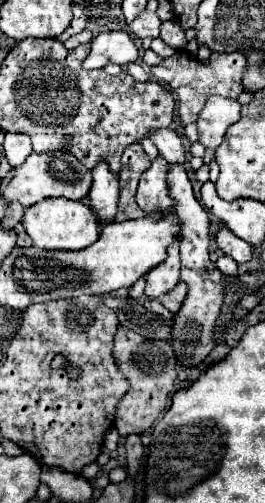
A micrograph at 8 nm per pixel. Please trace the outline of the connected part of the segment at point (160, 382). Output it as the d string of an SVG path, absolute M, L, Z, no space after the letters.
M118 328L116 336L114 336L114 358L116 358L120 372L130 382L128 392L118 402L114 426L122 436L142 434L144 430L154 426L154 422L158 420L160 412L166 406L168 394L174 388L176 364L178 364L174 348L170 342L164 342L164 340L154 340L150 346L150 342L146 338L140 338L140 334Z

